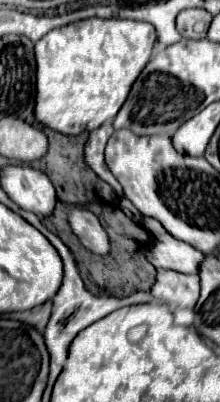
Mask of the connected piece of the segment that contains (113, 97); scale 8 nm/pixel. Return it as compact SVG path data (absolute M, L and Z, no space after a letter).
M120 18L78 20L48 32L42 40L36 42L36 120L52 130L74 136L92 132L106 120L114 120L116 112L120 112L120 108L124 106L124 100L128 98L136 76L140 76L140 72L148 64L154 44L156 28L152 24Z

